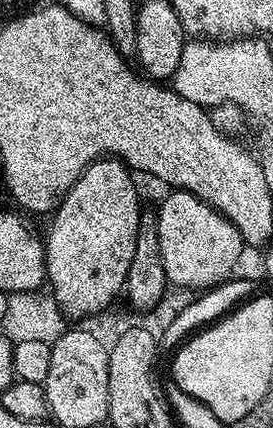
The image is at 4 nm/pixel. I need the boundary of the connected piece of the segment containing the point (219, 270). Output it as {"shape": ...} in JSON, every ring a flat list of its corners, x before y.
{"shape":[[178,189,157,207,159,219,157,233,161,241,161,261,165,265,168,284,175,287,208,289,232,278,235,266,245,252,241,233,219,211,205,201]]}

